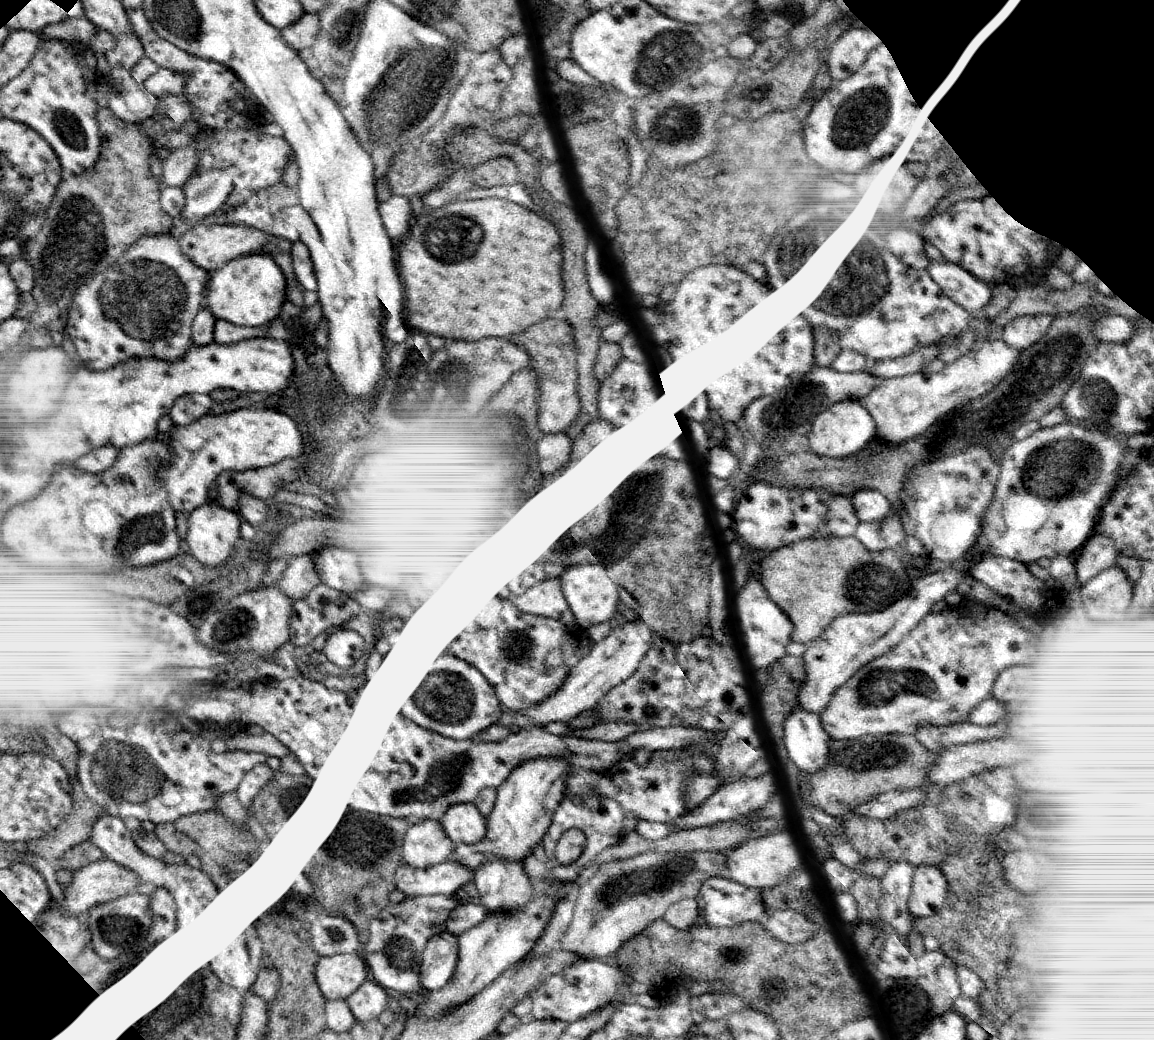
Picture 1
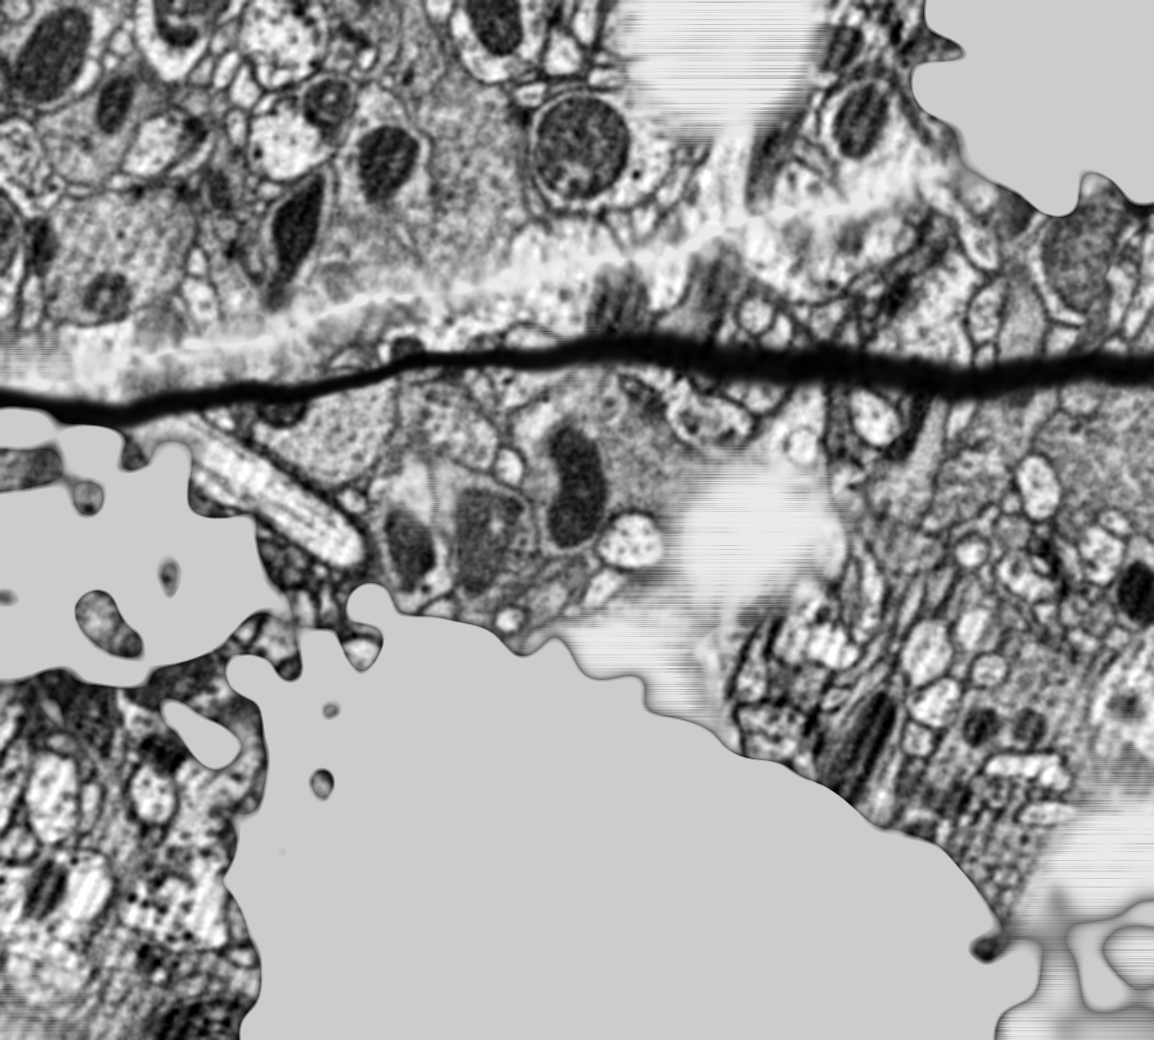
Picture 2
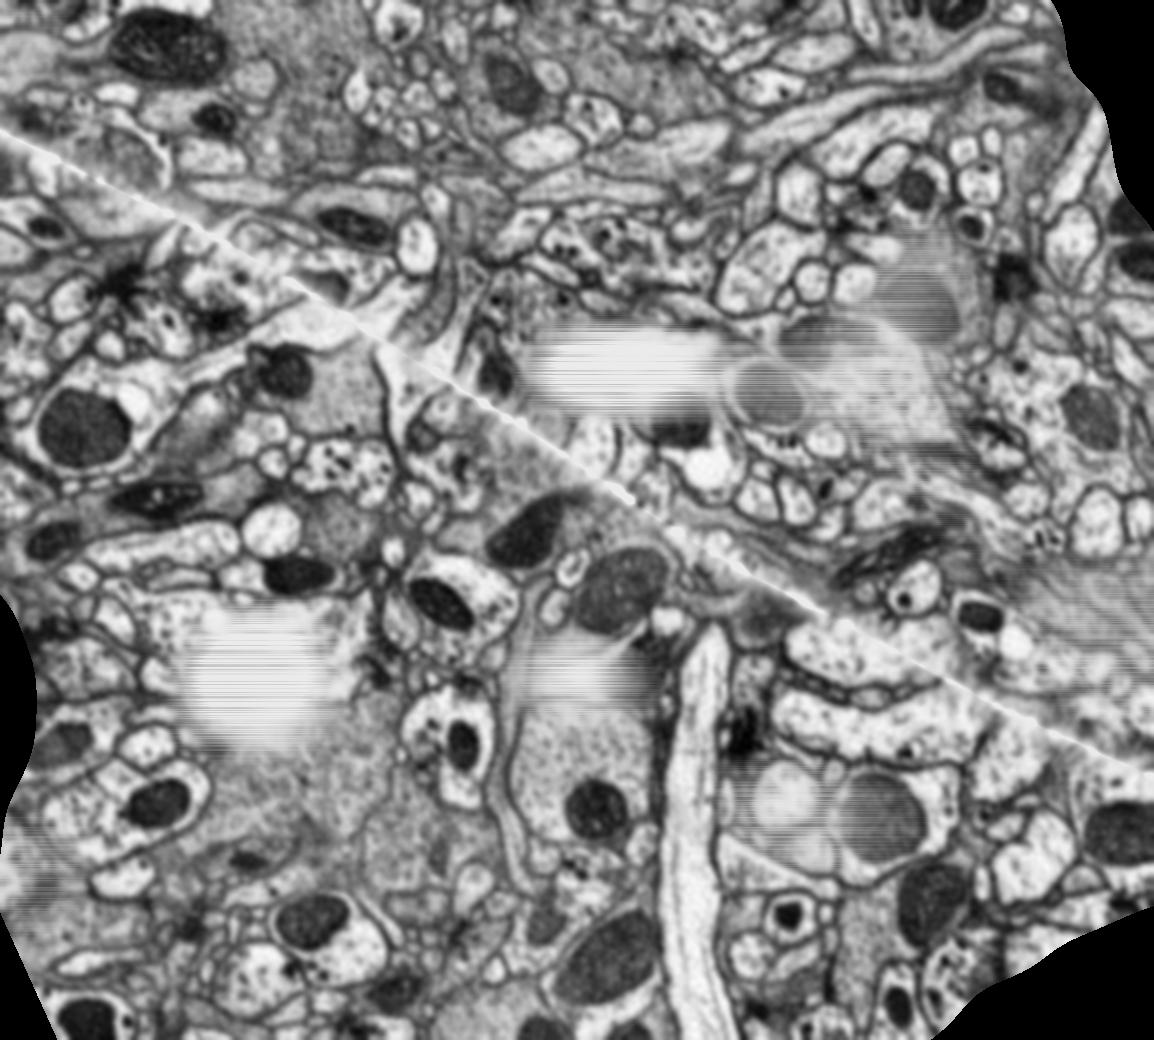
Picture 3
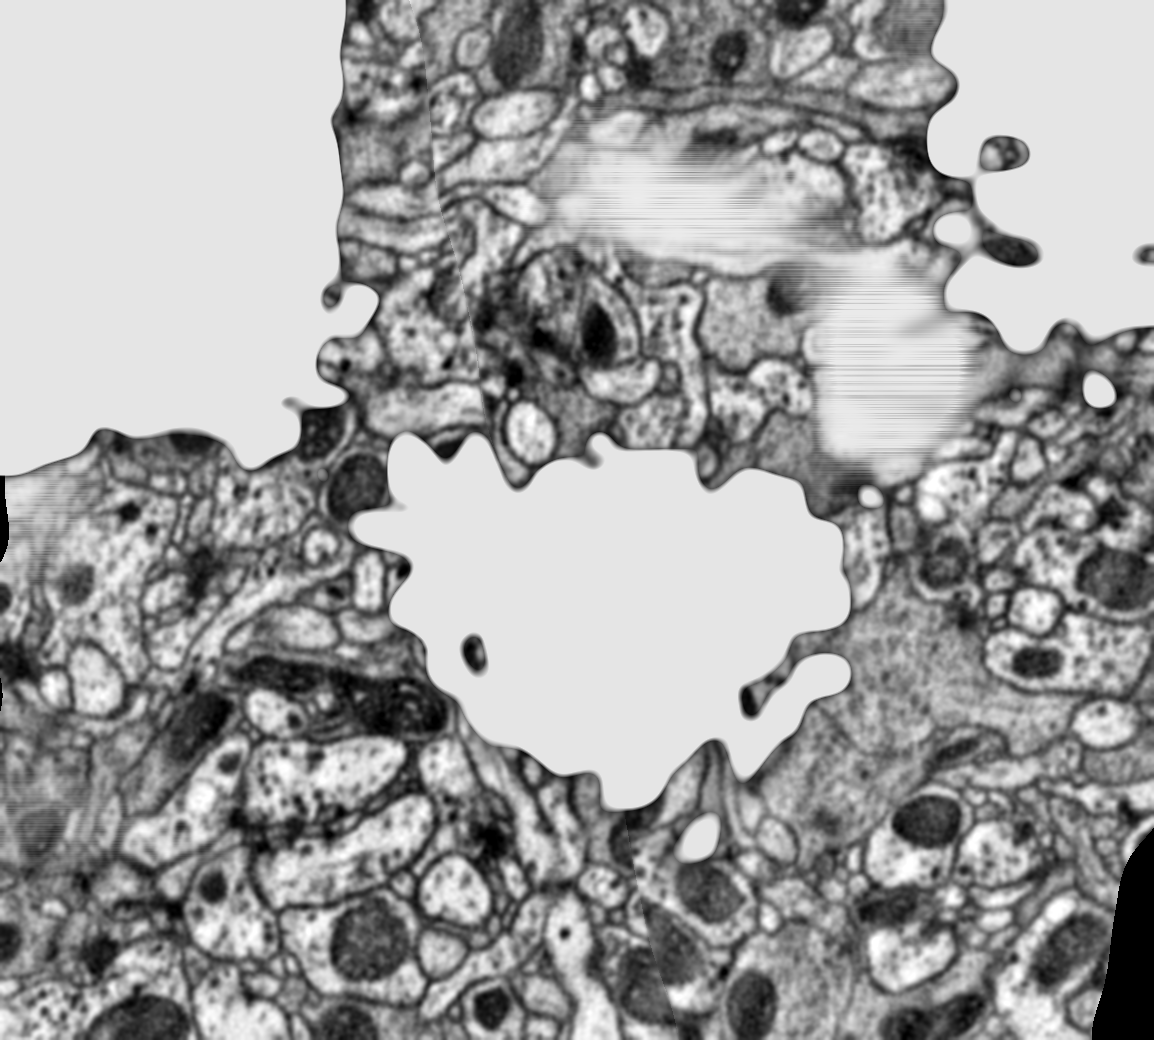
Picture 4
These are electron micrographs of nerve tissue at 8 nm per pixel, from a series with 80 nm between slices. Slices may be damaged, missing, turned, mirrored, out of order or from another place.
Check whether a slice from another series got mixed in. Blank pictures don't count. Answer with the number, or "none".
none

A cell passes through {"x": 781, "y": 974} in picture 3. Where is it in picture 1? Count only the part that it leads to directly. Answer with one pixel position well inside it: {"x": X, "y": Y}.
{"x": 178, "y": 167}

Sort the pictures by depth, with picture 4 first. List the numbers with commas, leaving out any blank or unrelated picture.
4, 3, 1, 2

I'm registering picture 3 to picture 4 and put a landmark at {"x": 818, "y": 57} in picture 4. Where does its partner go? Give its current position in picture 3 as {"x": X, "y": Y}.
{"x": 204, "y": 172}

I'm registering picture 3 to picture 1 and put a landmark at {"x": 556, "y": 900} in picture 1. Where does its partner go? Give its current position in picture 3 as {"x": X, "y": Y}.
{"x": 752, "y": 179}

